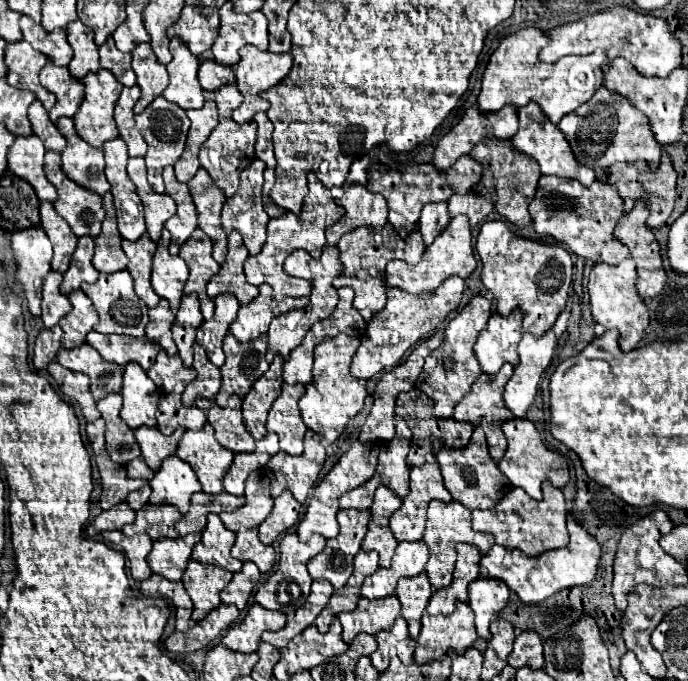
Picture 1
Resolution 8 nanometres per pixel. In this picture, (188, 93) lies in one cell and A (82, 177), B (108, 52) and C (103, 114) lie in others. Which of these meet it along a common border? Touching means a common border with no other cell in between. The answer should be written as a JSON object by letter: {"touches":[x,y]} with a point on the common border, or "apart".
{"A":"apart","B":"apart","C":"apart"}

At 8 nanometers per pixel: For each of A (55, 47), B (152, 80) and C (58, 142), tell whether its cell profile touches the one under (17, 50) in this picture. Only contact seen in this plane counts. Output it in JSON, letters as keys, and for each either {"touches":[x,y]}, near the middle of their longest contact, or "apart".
{"A":{"touches":[36,48]},"B":"apart","C":{"touches":[42,104]}}

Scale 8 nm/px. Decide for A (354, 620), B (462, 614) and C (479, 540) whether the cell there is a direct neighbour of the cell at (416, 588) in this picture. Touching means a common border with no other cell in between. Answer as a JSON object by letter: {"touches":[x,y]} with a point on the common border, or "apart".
{"A":{"touches":[399,602]},"B":{"touches":[420,626]},"C":{"touches":[429,581]}}

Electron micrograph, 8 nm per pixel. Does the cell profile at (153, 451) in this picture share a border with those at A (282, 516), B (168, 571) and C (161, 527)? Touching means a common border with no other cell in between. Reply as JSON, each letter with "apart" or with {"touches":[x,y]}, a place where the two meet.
{"A":"apart","B":"apart","C":"apart"}

